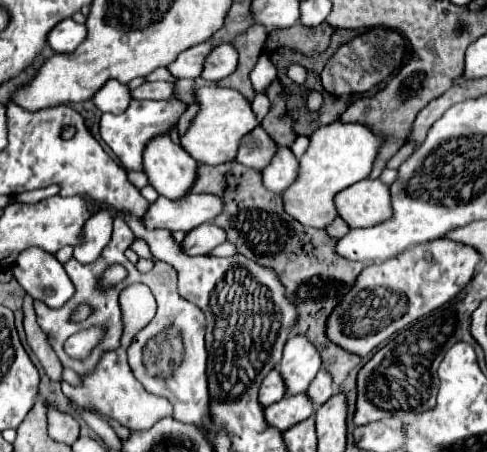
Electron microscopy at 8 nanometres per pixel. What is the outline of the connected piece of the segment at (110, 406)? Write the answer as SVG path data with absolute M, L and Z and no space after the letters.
M119 347L117 351L104 353L93 373L80 377L83 383L77 387L63 381L63 393L79 407L85 407L91 403L103 409L109 417L117 419L127 429L149 429L159 419L173 413L173 405L165 397L151 395L141 387L141 383L137 383L137 379L133 377L127 365L127 353L123 347Z

